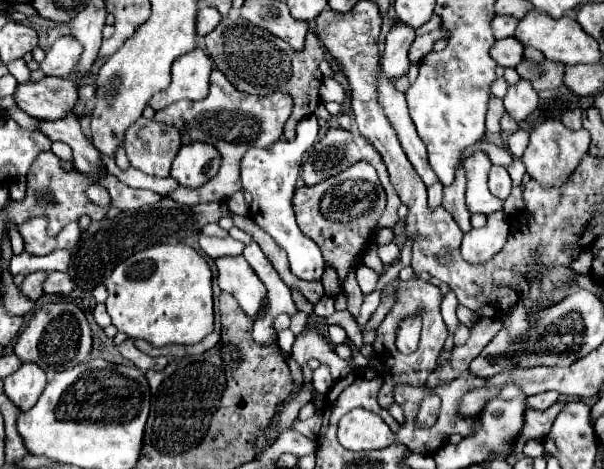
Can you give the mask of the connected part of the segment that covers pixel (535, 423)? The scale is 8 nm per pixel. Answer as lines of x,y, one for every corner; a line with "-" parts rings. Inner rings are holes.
557,401
555,405
551,405
551,407
545,409
545,411
533,411
533,409
527,407
527,411
525,411
523,435
521,435
521,445
527,443
529,439
543,439
543,437
549,433
555,417
559,415
559,411
561,411
563,407
565,407
563,401

